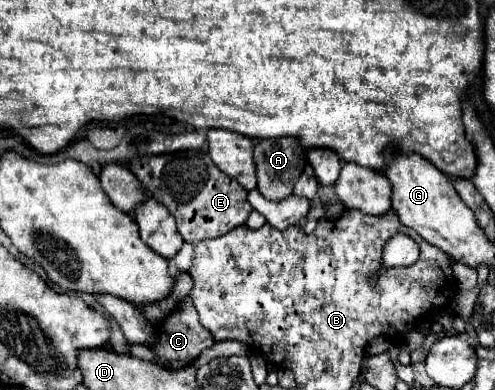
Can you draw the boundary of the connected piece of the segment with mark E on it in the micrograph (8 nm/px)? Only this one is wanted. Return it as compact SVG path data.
M187 149L165 155L151 155L149 163L139 157L129 163L129 169L135 173L141 185L149 189L153 197L157 197L157 201L167 205L167 209L177 219L179 233L193 245L203 239L215 239L223 233L229 233L233 227L243 225L251 213L245 189L221 173L205 151Z

